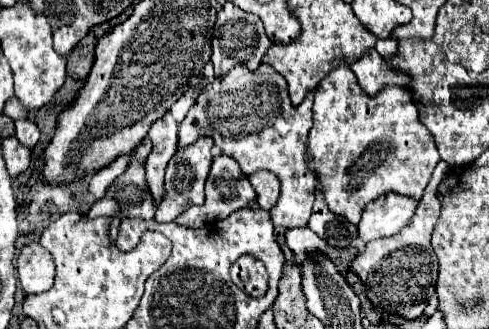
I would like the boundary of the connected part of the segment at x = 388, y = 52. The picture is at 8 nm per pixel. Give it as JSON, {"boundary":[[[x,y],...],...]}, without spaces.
{"boundary":[[[389,38],[389,40],[385,40],[385,42],[381,42],[381,40],[377,40],[377,52],[385,58],[385,56],[393,56],[395,52],[397,52],[397,40],[393,40],[393,38]]]}

